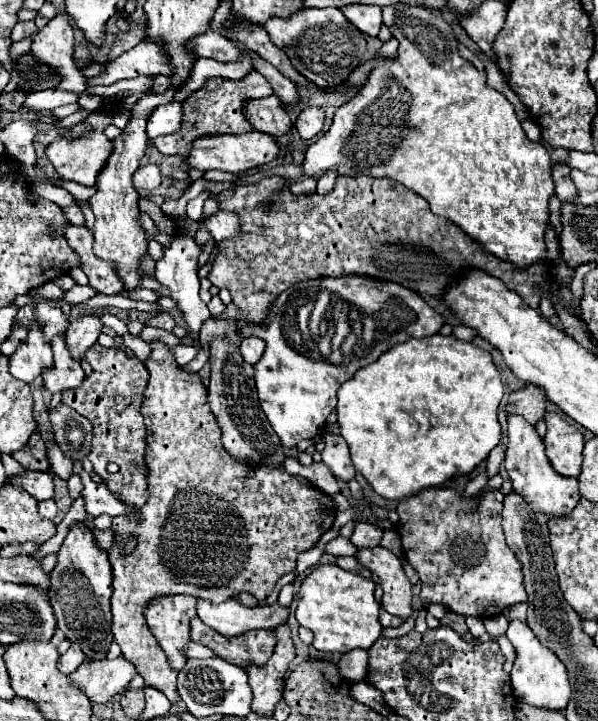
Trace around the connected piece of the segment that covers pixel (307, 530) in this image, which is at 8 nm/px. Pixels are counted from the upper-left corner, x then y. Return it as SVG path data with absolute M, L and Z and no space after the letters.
M152 341L152 343L150 343L150 357L144 361L144 365L146 365L146 369L148 369L148 373L150 373L150 379L148 379L148 385L146 385L146 391L144 391L142 409L140 409L140 413L142 413L142 417L144 417L146 431L148 431L148 435L146 435L148 499L146 499L146 503L144 503L140 509L136 509L136 515L120 515L120 517L116 517L116 519L112 521L114 531L118 531L118 541L120 541L120 539L126 539L126 535L132 535L132 533L136 533L136 537L138 537L138 547L132 551L132 555L122 555L122 553L118 551L118 545L114 545L114 547L110 549L110 553L108 553L108 559L110 559L110 563L112 563L113 571L113 593L111 597L112 633L114 633L114 641L116 641L116 643L120 645L120 649L122 649L124 659L130 661L130 663L136 667L136 671L144 677L144 685L162 691L162 693L168 697L168 701L170 701L172 705L176 705L176 703L178 703L178 691L176 691L176 675L178 675L178 671L176 671L174 667L170 667L166 653L158 647L158 641L154 639L154 635L150 633L150 629L146 629L146 621L144 621L144 613L142 613L144 607L150 603L150 599L152 599L152 597L158 597L158 595L184 593L184 595L192 595L192 597L196 597L196 599L208 599L210 603L216 605L216 603L222 603L222 601L230 599L234 593L242 593L242 591L244 591L244 593L254 595L254 597L262 603L262 601L270 595L270 591L274 589L276 581L278 581L282 575L290 573L290 571L296 567L296 557L298 557L302 551L308 551L308 549L316 547L316 543L320 541L320 537L332 527L334 517L336 517L336 505L334 505L334 501L332 501L330 495L322 493L316 485L312 485L312 483L306 481L304 477L294 477L294 475L286 473L284 465L250 467L250 465L244 465L244 463L236 461L232 455L226 455L226 451L224 451L224 447L222 447L222 441L220 441L222 431L220 431L220 427L218 427L218 423L216 423L216 417L212 415L210 405L208 405L208 401L206 401L208 391L206 391L206 387L202 385L200 375L198 375L198 373L188 373L188 371L184 371L184 369L176 363L176 359L174 359L174 355L172 355L172 351L170 351L168 345L164 345L164 343L160 343L160 341Z

